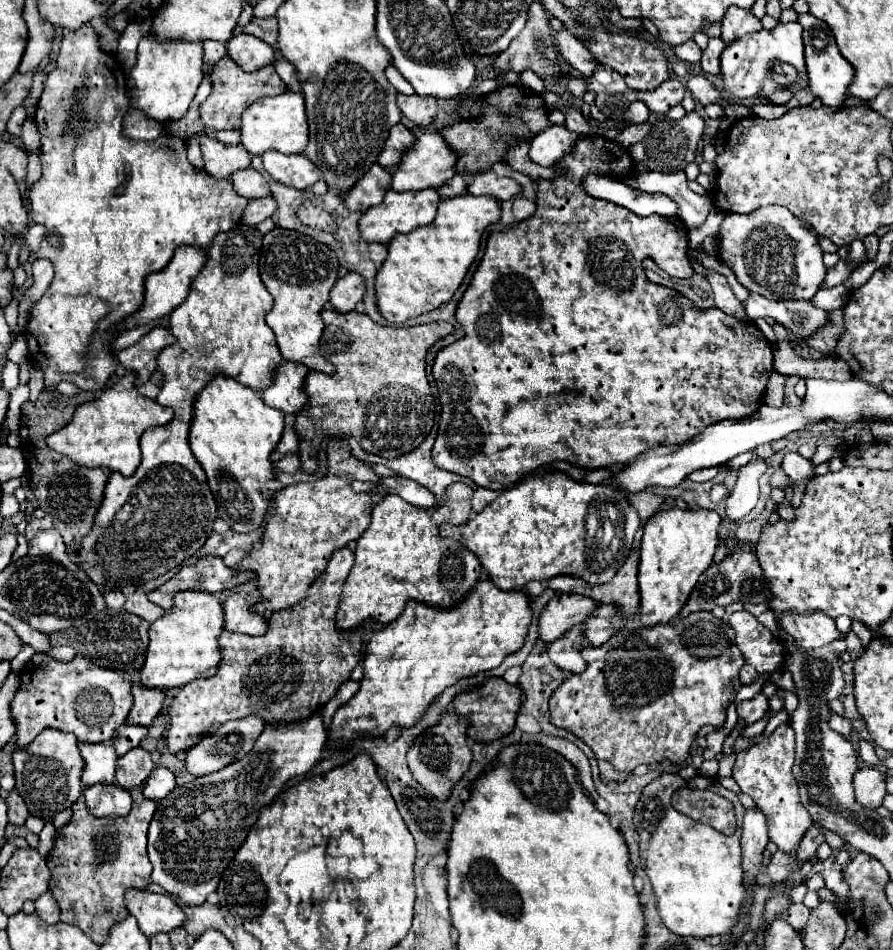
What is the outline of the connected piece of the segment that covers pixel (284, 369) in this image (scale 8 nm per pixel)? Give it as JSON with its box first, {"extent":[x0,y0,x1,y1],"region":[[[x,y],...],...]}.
{"extent":[261,362,309,416],"region":[[[285,362],[277,368],[273,386],[269,386],[261,398],[267,406],[277,408],[285,414],[297,416],[297,412],[307,408],[307,394],[305,394],[305,378],[309,370],[297,362]]]}

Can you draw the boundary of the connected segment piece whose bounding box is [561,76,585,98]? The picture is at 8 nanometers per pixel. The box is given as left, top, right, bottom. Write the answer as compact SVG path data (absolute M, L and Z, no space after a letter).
M561 76L561 78L567 78L567 88L573 96L581 98L585 94L585 82L581 78L573 78L573 76Z

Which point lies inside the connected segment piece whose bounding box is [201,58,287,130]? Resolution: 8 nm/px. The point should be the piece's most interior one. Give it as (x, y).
(233, 89)

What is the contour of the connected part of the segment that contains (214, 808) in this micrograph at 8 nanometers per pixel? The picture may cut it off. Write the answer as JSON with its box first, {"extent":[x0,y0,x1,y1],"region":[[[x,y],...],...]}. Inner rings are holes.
{"extent":[149,714,327,904],"region":[[[319,714],[303,720],[303,724],[269,724],[255,742],[257,748],[253,748],[243,760],[215,774],[199,776],[177,786],[159,802],[149,826],[149,860],[153,864],[151,880],[163,886],[169,894],[179,896],[185,904],[203,904],[207,894],[217,890],[223,870],[235,858],[235,852],[241,848],[247,832],[257,822],[259,810],[275,800],[289,778],[305,774],[317,764],[325,742],[327,730]],[[165,810],[167,814],[177,810],[177,816],[183,820],[187,820],[187,812],[195,814],[193,820],[197,822],[185,832],[185,840],[179,840],[179,826],[165,826],[171,820],[165,816]]]}

